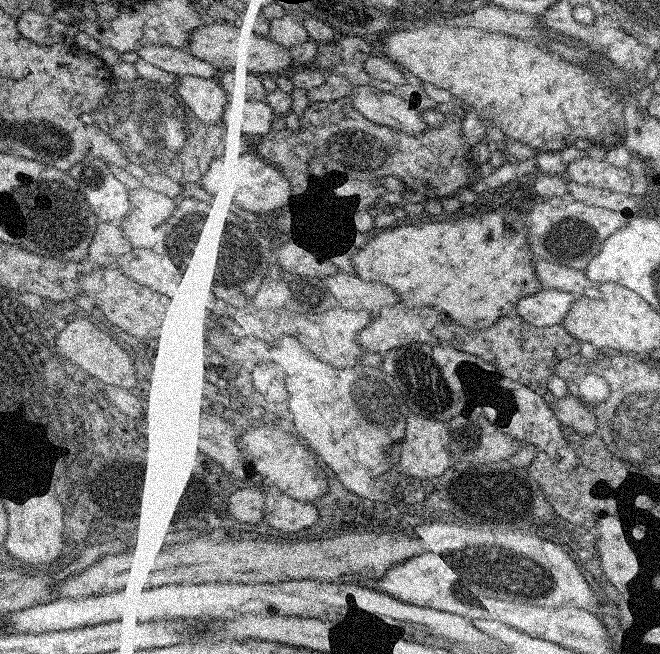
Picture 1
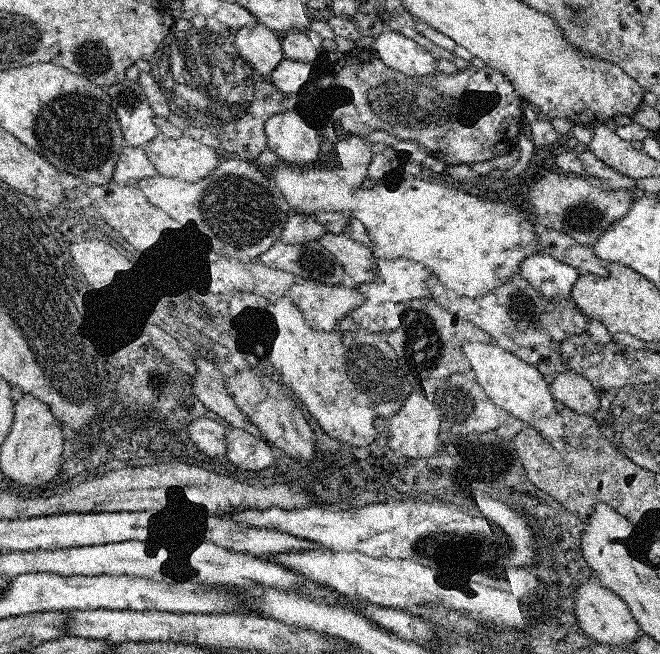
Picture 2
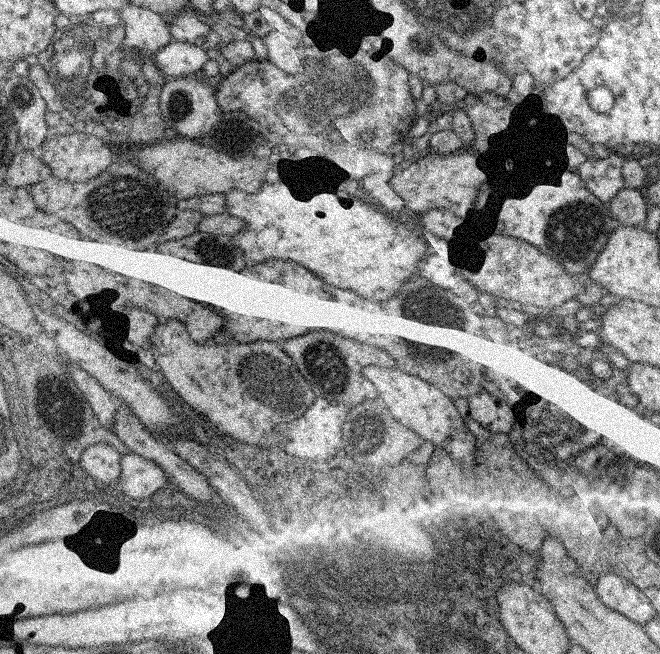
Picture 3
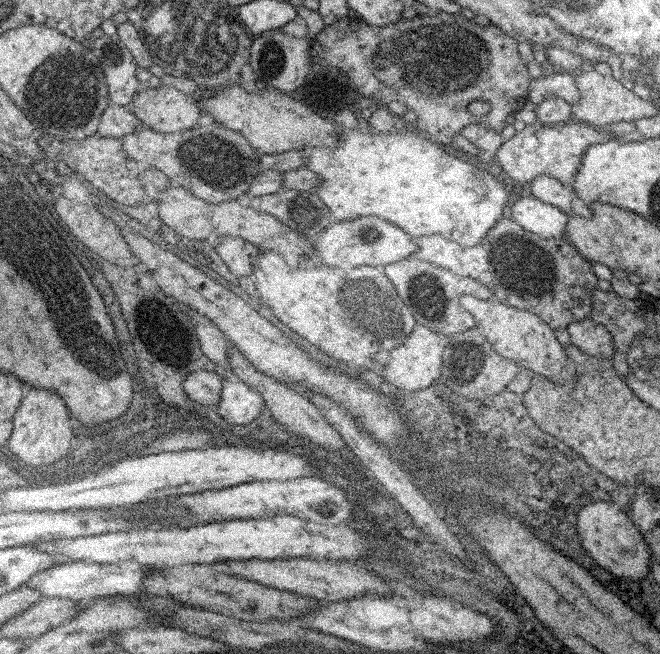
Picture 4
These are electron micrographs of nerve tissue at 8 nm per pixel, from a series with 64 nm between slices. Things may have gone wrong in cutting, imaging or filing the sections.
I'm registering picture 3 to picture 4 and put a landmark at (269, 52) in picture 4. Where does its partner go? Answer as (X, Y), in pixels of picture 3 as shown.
(178, 95)

